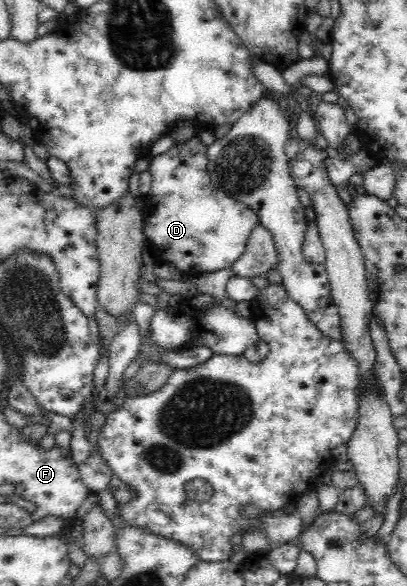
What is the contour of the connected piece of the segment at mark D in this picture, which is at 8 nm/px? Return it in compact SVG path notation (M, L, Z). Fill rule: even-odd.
M197 136L184 143L173 145L165 154L154 156L148 171L151 172L151 200L147 204L148 213L144 217L144 235L151 246L151 256L158 264L169 263L187 277L195 277L202 272L215 272L232 264L243 254L249 232L259 222L247 205L221 194L210 182L207 171L207 147Z

